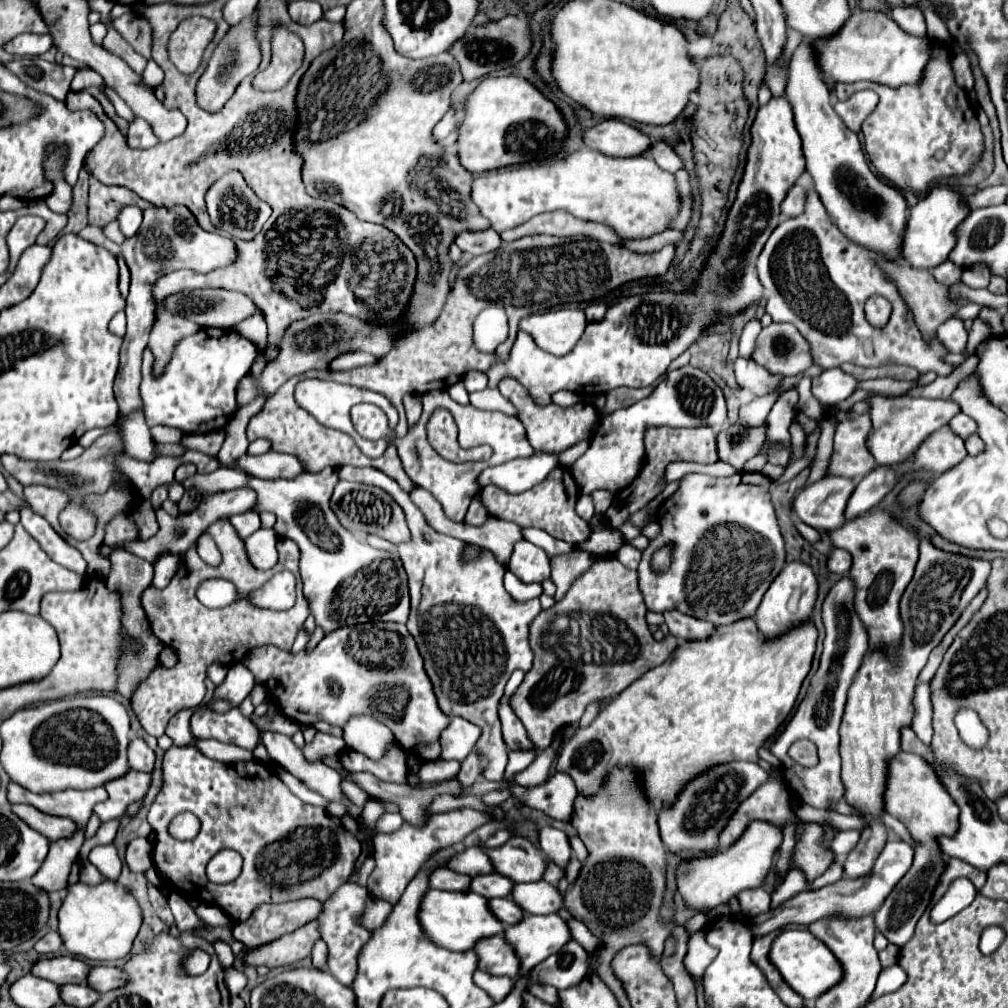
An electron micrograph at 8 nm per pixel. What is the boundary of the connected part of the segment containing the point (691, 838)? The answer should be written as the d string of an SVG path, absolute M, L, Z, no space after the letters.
M729 761L713 765L701 775L693 777L679 791L673 803L663 803L659 809L659 829L667 851L715 851L717 839L725 829L725 823L729 823L733 811L767 779L769 775L757 763L749 761Z

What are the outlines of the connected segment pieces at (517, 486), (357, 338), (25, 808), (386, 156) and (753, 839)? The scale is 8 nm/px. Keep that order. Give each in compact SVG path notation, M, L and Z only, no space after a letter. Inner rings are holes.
M537 453L485 469L479 477L479 485L497 485L509 493L523 493L527 491L527 487L535 487L537 483L541 483L543 477L547 477L557 467L561 467L559 455Z
M343 313L311 315L307 319L293 321L285 329L285 333L281 337L281 343L277 345L279 355L271 363L267 363L267 359L265 359L263 353L259 353L257 359L253 361L253 367L251 367L249 375L257 381L261 377L261 373L263 373L261 385L265 387L267 397L271 397L291 377L301 375L305 371L311 371L311 369L327 369L329 363L331 363L331 359L335 355L347 351L347 349L361 349L361 351L371 353L373 357L381 357L381 355L385 355L391 349L393 337L395 335L391 335L391 329L377 329L377 327L371 327L371 325L355 319L355 317L343 315ZM343 343L347 343L347 345L343 345Z
M11 805L11 811L19 819L25 819L25 823L29 823L29 827L33 827L35 831L41 831L51 841L69 837L75 831L75 823L71 819L45 815L39 809L35 809L33 805Z
M385 47L381 53L381 63L385 63L385 71L389 71L389 91L377 99L377 107L369 111L369 119L361 123L361 127L355 127L353 131L347 131L345 135L337 135L337 139L327 139L319 145L307 145L301 143L297 147L297 153L303 157L301 177L305 183L305 189L309 195L319 199L331 199L349 211L353 211L361 221L379 223L399 235L399 239L415 253L419 263L417 273L417 287L415 295L409 303L409 317L407 323L411 327L417 327L419 323L429 323L439 315L439 307L445 301L445 293L449 289L449 245L459 235L459 231L469 227L469 221L483 219L479 215L479 209L471 203L469 191L471 191L471 173L463 171L455 161L455 157L447 157L443 149L431 139L433 125L449 111L449 97L453 89L463 81L459 73L457 61L449 55L437 55L421 61L411 61L401 55L397 55L391 47ZM421 71L421 77L417 77L417 83L433 83L429 89L413 87L413 75Z
M751 823L747 831L741 835L737 843L733 843L727 851L715 853L707 859L693 859L687 863L681 863L677 867L677 887L683 897L683 901L691 907L705 907L711 909L719 903L729 901L739 891L749 887L761 887L763 879L773 865L773 851L777 851L781 845L781 831L771 823Z

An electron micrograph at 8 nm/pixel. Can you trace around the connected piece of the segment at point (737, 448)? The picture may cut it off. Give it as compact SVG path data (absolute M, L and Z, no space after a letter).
M741 421L731 423L727 429L717 433L717 455L721 461L729 463L737 471L743 471L743 465L761 453L763 447L757 447L757 431L767 431L767 423L761 427L745 427Z

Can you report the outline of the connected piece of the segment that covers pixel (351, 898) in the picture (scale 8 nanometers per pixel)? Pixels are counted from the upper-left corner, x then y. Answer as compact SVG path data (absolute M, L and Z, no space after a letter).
M345 883L323 902L322 913L316 920L320 926L322 939L328 946L327 969L345 987L351 987L357 975L357 955L361 947L367 943L367 939L371 937L371 931L357 925L357 915L363 911L365 897L367 897L367 889L353 883Z

